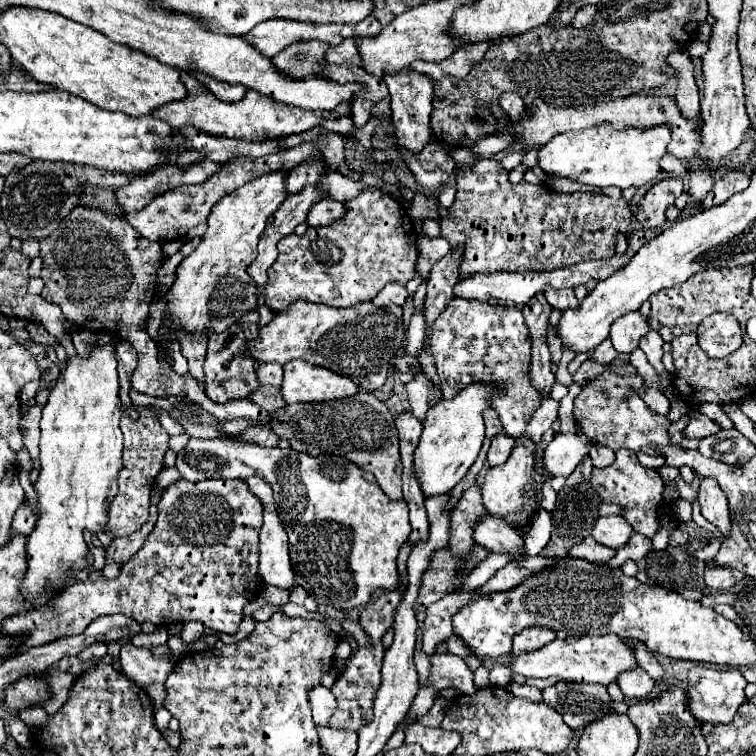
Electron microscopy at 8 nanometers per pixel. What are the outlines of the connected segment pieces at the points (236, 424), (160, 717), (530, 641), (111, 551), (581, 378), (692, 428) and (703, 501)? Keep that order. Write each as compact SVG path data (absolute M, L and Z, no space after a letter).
M226 420L226 422L220 422L220 424L218 424L218 428L220 428L222 432L232 434L232 436L234 436L236 432L238 432L238 434L244 432L248 426L252 426L248 420L230 420L230 422Z
M156 708L156 710L154 710L154 724L156 724L156 728L158 728L160 732L164 732L164 730L168 728L170 718L172 718L172 714L170 714L166 708Z
M524 628L514 636L514 654L528 652L532 648L542 648L548 640L554 640L556 632L550 628Z
M150 510L150 518L146 520L146 524L140 530L136 530L128 538L112 540L112 544L106 548L106 560L108 562L116 562L116 564L128 562L134 556L134 552L144 544L144 540L152 532L154 524L156 524L156 510Z
M588 360L588 362L584 362L584 364L580 366L580 370L576 372L574 380L586 384L588 380L594 380L594 376L598 376L598 374L604 372L604 370L606 370L606 368L604 368L602 364L598 364L598 362L594 362L594 360Z
M694 412L694 416L690 418L690 422L688 422L688 426L682 430L682 434L686 436L686 438L706 438L706 436L712 436L712 434L716 434L720 428L718 428L718 424L714 424L712 420L708 420L704 414L700 414L700 412Z
M702 478L700 490L698 490L698 504L700 504L702 516L720 530L722 538L728 538L728 532L730 532L728 502L724 492L720 492L720 486L716 480Z

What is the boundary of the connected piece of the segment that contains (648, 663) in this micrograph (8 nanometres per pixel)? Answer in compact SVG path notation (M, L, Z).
M636 644L634 646L634 656L638 660L638 666L642 666L654 680L662 680L662 668L658 664L658 660L654 658L654 654L644 646L644 644Z

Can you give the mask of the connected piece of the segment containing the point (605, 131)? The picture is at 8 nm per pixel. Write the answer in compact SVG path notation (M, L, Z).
M600 124L588 130L556 134L548 144L538 148L538 166L548 176L570 178L580 184L596 186L596 188L640 188L642 184L652 182L660 174L660 158L666 154L666 146L670 142L670 128L656 126L650 130L624 130L618 132L608 124Z

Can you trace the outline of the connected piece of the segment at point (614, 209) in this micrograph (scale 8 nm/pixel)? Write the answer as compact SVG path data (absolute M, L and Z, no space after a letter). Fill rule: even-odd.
M480 158L478 162L474 162L472 166L460 166L456 170L456 198L454 204L448 208L448 216L440 218L440 236L446 238L450 242L452 248L456 248L458 244L462 244L464 254L462 254L462 264L460 264L460 278L464 276L472 276L472 274L486 274L486 272L500 272L500 270L508 270L508 272L546 272L546 270L556 270L556 268L566 268L566 266L574 266L582 260L602 260L602 258L610 258L614 254L614 246L616 246L616 232L624 232L630 234L632 230L632 206L622 200L622 198L608 198L604 194L592 194L592 192L574 192L574 194L558 194L558 192L550 192L544 186L534 186L534 184L510 184L508 180L508 172L502 168L500 162L490 160L490 158Z

